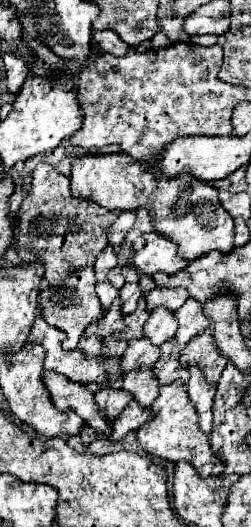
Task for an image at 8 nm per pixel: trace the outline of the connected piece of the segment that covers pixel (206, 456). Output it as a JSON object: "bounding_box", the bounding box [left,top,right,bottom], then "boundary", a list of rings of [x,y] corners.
{"bounding_box":[137,380,223,478],"boundary":[[[177,380],[169,386],[161,386],[157,400],[151,404],[151,412],[153,412],[151,420],[137,430],[137,440],[147,454],[167,460],[167,462],[173,462],[173,464],[179,460],[189,462],[201,478],[219,476],[223,472],[223,464],[213,454],[209,438],[205,434],[201,434],[201,430],[197,426],[197,416],[195,416],[191,402],[189,402],[185,384],[181,384]]]}

